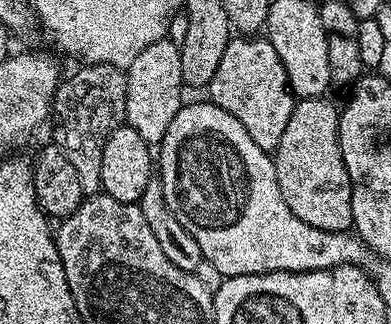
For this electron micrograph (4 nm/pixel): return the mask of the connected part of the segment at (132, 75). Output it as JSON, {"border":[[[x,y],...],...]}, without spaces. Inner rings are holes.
{"border":[[[168,38],[153,42],[133,58],[125,70],[127,74],[127,93],[125,94],[126,127],[137,130],[141,138],[152,146],[158,146],[169,130],[169,122],[177,118],[185,103],[185,85],[181,74],[181,54],[179,46]]]}

